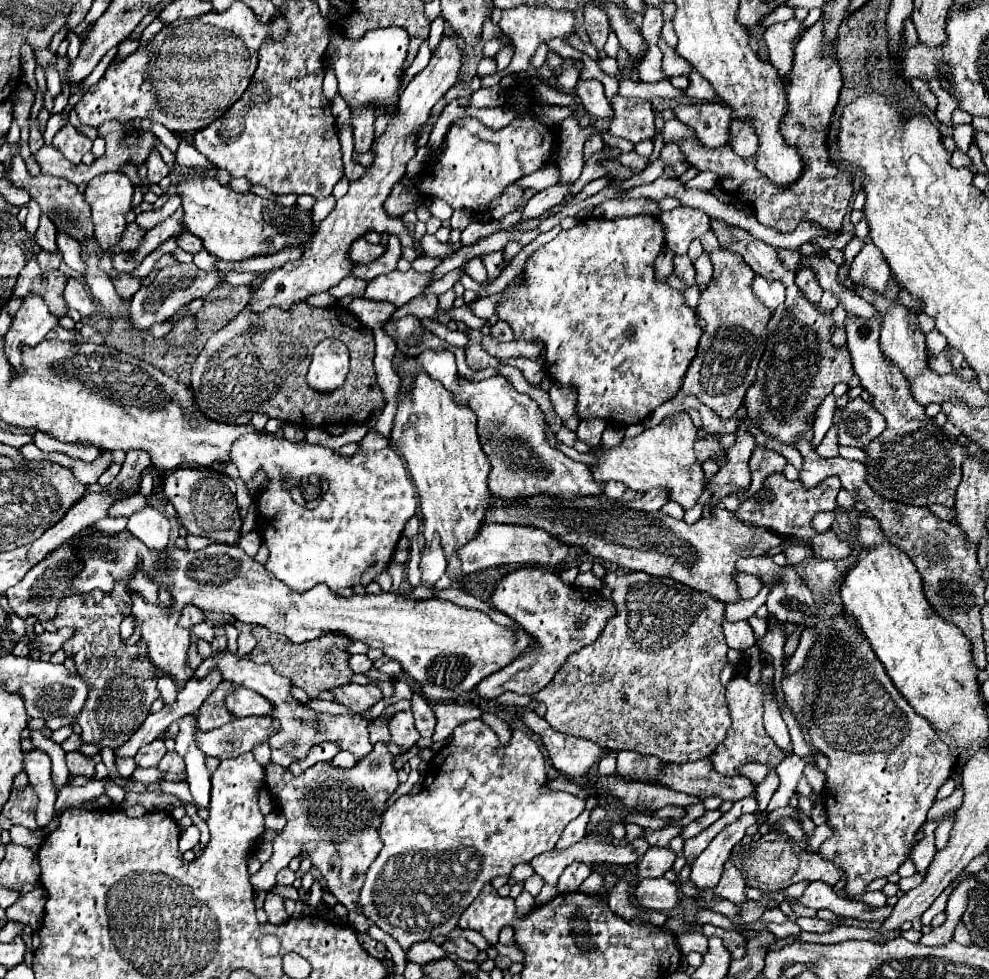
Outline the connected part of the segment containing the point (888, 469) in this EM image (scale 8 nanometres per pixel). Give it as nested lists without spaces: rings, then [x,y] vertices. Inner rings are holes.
[[[855,317],[845,323],[847,347],[853,359],[853,367],[861,385],[871,393],[875,409],[885,417],[885,431],[865,447],[869,456],[869,477],[867,483],[879,491],[885,499],[909,503],[909,505],[929,505],[941,503],[945,507],[955,507],[955,489],[961,479],[963,459],[967,457],[965,447],[953,441],[935,421],[925,415],[925,407],[919,405],[907,381],[895,367],[887,363],[879,349],[879,319]]]

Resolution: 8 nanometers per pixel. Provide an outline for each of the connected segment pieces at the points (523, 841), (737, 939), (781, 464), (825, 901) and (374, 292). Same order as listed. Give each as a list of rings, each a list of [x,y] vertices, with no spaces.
[[[473,719],[473,721],[465,721],[465,723],[457,725],[453,729],[453,741],[451,741],[449,751],[445,755],[435,755],[429,761],[429,765],[427,765],[429,769],[425,773],[425,781],[423,781],[421,791],[417,795],[401,795],[393,805],[389,805],[385,809],[383,823],[379,827],[383,849],[367,871],[367,877],[365,877],[365,883],[361,887],[361,895],[359,895],[359,905],[363,907],[363,911],[365,911],[365,915],[369,917],[371,923],[375,923],[377,927],[381,927],[383,931],[387,931],[389,935],[393,935],[399,941],[403,951],[409,951],[409,947],[419,943],[419,941],[431,941],[435,937],[449,935],[457,927],[457,921],[463,915],[463,911],[479,897],[479,893],[483,891],[485,885],[491,883],[491,879],[505,877],[505,875],[511,873],[511,869],[517,863],[529,863],[535,855],[541,855],[541,853],[547,853],[547,851],[555,849],[563,829],[567,827],[567,823],[573,821],[575,817],[579,817],[585,809],[583,799],[579,799],[579,797],[575,797],[567,791],[553,791],[551,789],[551,785],[549,785],[551,779],[545,771],[545,755],[541,753],[541,749],[533,741],[533,737],[527,735],[527,733],[519,733],[519,729],[511,729],[511,731],[513,731],[511,741],[507,745],[503,745],[499,741],[499,735],[487,723],[483,723],[481,719]]]
[[[723,931],[721,939],[725,943],[725,947],[731,951],[733,959],[741,959],[745,955],[745,941],[739,933],[731,933],[731,931]]]
[[[755,447],[751,461],[749,461],[749,469],[751,469],[751,485],[749,485],[749,495],[755,495],[761,485],[765,483],[765,479],[773,473],[781,473],[787,465],[787,459],[777,453],[775,449],[767,449],[767,447]]]
[[[819,881],[811,883],[805,889],[803,897],[799,897],[799,901],[811,909],[829,909],[835,915],[853,917],[853,919],[859,919],[865,923],[883,923],[891,915],[891,909],[893,909],[891,905],[873,907],[873,905],[867,905],[861,901],[843,899],[843,897],[835,895],[827,883],[819,883]]]
[[[409,269],[407,273],[393,271],[389,275],[379,275],[367,281],[363,297],[369,301],[387,301],[395,307],[403,307],[413,297],[421,295],[427,287],[429,273],[417,273]]]

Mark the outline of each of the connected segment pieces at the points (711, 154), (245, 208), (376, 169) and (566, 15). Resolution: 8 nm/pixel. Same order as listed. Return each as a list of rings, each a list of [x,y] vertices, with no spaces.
[[[823,17],[807,27],[795,45],[793,55],[793,67],[787,75],[787,115],[783,115],[781,123],[781,135],[785,137],[787,145],[797,147],[799,157],[803,159],[803,175],[791,185],[791,187],[775,187],[775,183],[767,183],[763,179],[763,173],[755,167],[755,155],[753,157],[739,157],[731,145],[725,147],[703,147],[699,143],[695,131],[691,127],[683,127],[677,119],[671,119],[663,127],[663,137],[669,143],[675,139],[679,147],[683,147],[685,157],[689,163],[693,163],[699,171],[713,171],[719,175],[717,185],[725,195],[731,197],[731,201],[751,205],[757,213],[757,221],[765,227],[773,227],[781,233],[793,231],[801,221],[813,219],[821,226],[829,230],[840,230],[843,218],[849,207],[851,199],[851,177],[845,169],[833,167],[827,157],[825,137],[827,127],[833,115],[833,107],[839,99],[839,89],[843,85],[841,71],[839,71],[839,59],[833,51],[835,41],[825,39],[825,23]]]
[[[199,173],[193,177],[179,175],[175,191],[183,201],[183,223],[187,231],[197,235],[205,249],[221,261],[243,261],[251,255],[271,255],[289,245],[309,243],[315,233],[311,211],[303,211],[297,205],[285,207],[253,193],[237,193],[231,187],[221,185],[215,177],[201,177]]]
[[[443,33],[441,43],[433,51],[429,65],[423,71],[419,71],[409,81],[409,85],[403,89],[403,93],[399,97],[397,117],[389,119],[385,133],[373,145],[375,159],[373,159],[373,165],[369,167],[369,171],[361,179],[351,181],[347,195],[337,199],[335,209],[321,221],[313,241],[309,243],[309,247],[305,249],[301,259],[291,261],[291,263],[283,265],[281,269],[271,271],[267,275],[267,279],[263,281],[263,285],[251,299],[253,311],[257,311],[257,313],[265,311],[271,305],[289,309],[289,305],[293,301],[305,301],[313,293],[329,291],[333,285],[337,285],[341,279],[345,279],[351,269],[351,261],[347,257],[349,245],[355,239],[363,237],[369,229],[379,231],[379,233],[395,233],[401,239],[403,247],[413,247],[411,233],[407,231],[407,227],[403,225],[401,219],[393,219],[385,213],[383,201],[389,197],[393,185],[405,177],[405,165],[415,155],[415,139],[413,137],[419,131],[419,127],[429,119],[433,105],[447,93],[449,87],[453,87],[459,81],[463,61],[465,61],[465,55],[461,53],[455,37]]]
[[[515,7],[515,9],[503,9],[501,11],[501,21],[499,21],[501,31],[511,39],[515,47],[515,55],[511,59],[509,66],[502,72],[495,75],[489,75],[481,78],[482,87],[491,87],[500,82],[500,80],[511,73],[523,73],[531,67],[531,57],[539,43],[545,43],[553,37],[569,37],[575,33],[575,17],[571,11],[551,11],[549,7]]]

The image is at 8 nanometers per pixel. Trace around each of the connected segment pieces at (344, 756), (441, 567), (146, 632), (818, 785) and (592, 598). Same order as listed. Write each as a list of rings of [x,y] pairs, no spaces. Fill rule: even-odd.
[[[341,751],[333,757],[333,765],[341,765],[341,767],[353,767],[357,763],[355,755],[351,751]]]
[[[435,537],[431,547],[423,551],[421,555],[421,583],[425,585],[433,585],[439,581],[439,577],[443,577],[445,573],[445,567],[447,567],[447,561],[445,561],[445,553],[439,545],[439,539]]]
[[[167,587],[159,589],[159,603],[147,603],[141,595],[135,595],[133,591],[127,591],[131,597],[131,617],[135,619],[135,629],[141,631],[141,639],[147,643],[151,661],[157,667],[163,667],[167,675],[175,677],[179,683],[191,679],[193,671],[187,667],[187,649],[189,649],[189,629],[183,629],[177,625],[179,611],[167,611],[171,607],[171,591]]]
[[[807,767],[807,769],[805,769],[805,777],[807,777],[809,785],[813,787],[813,791],[821,793],[821,789],[823,789],[823,785],[825,785],[825,775],[823,775],[819,769]]]
[[[523,567],[513,571],[497,585],[491,603],[495,609],[517,621],[537,641],[537,649],[519,655],[515,663],[483,679],[479,687],[475,687],[481,699],[493,699],[505,691],[519,695],[541,691],[573,651],[579,651],[597,639],[605,621],[615,613],[609,599],[575,585],[567,585],[555,573],[545,571],[545,567]]]

